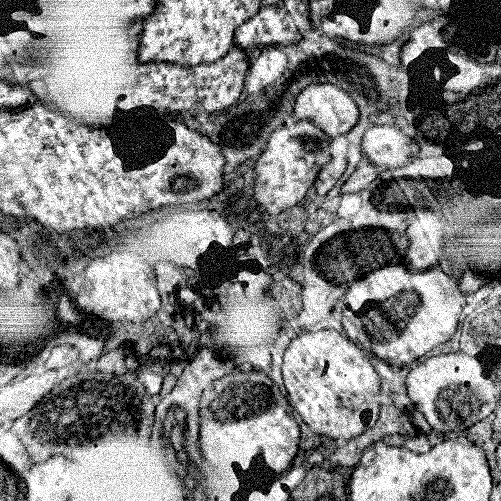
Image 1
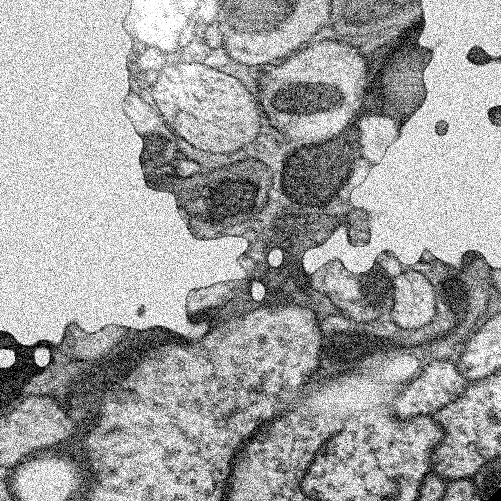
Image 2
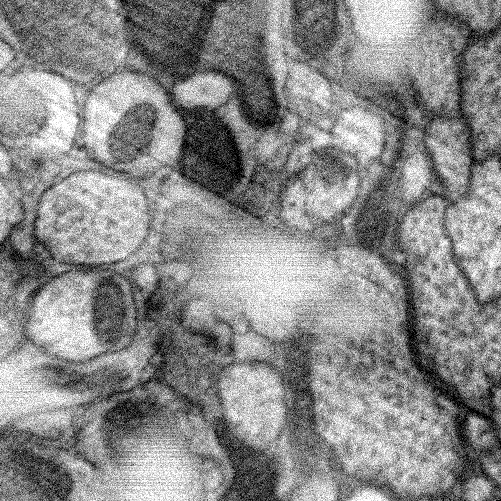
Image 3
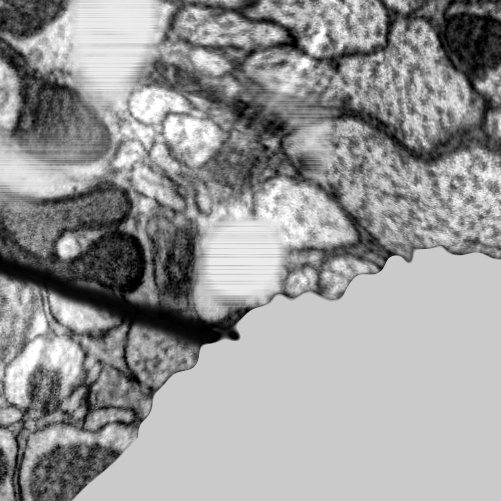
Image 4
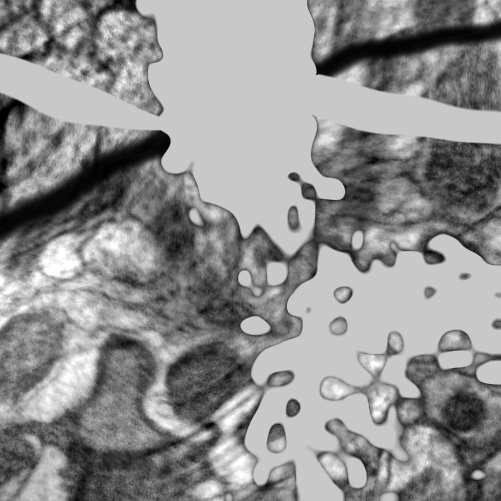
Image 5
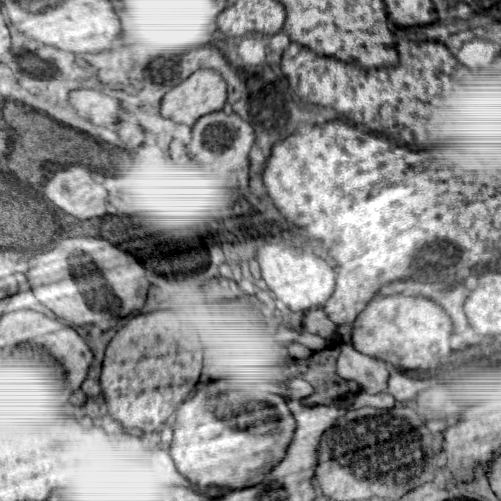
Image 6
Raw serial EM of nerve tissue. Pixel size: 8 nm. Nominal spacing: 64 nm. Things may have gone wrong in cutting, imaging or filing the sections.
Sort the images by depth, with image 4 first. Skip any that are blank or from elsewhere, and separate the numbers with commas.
4, 5, 1, 3, 2, 6

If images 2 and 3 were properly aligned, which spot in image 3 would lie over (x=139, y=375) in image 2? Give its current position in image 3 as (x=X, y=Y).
(x=318, y=394)

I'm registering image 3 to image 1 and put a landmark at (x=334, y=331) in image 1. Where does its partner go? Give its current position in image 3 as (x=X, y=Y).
(x=139, y=189)

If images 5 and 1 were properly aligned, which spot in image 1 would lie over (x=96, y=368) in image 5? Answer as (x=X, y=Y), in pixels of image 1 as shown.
(x=428, y=177)

